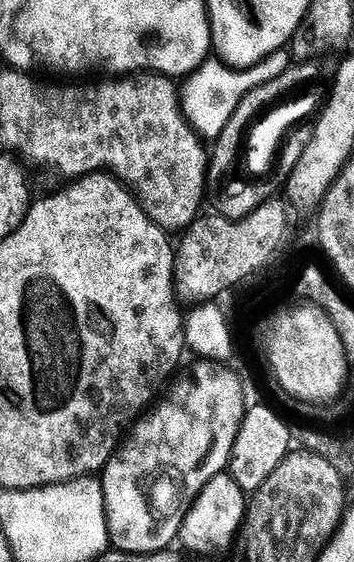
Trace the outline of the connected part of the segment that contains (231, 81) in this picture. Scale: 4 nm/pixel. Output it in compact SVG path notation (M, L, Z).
M278 50L248 70L237 70L220 59L209 58L183 84L183 113L187 121L199 132L200 137L214 141L221 135L226 123L248 92L278 79L292 66L288 54L287 50Z

